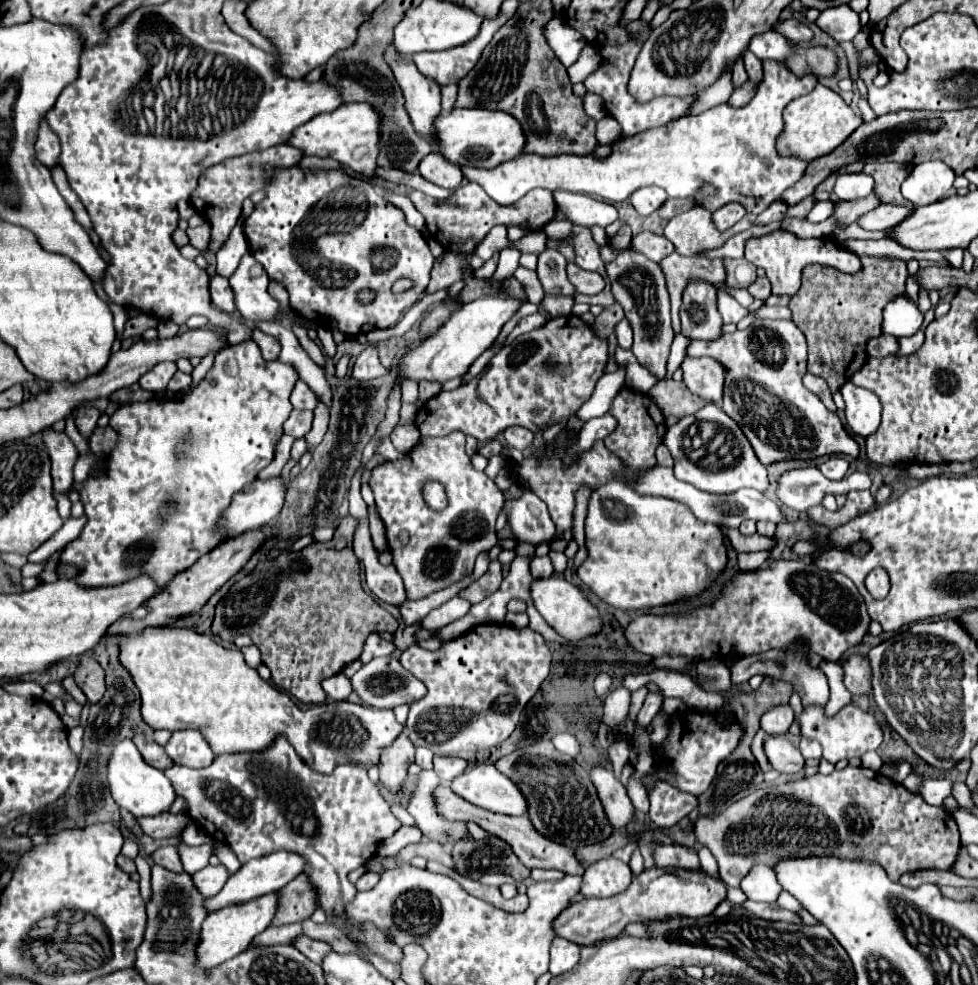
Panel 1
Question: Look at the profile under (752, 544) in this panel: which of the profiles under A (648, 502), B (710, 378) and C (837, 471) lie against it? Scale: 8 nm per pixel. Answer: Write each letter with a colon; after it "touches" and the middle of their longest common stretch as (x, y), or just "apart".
A: touches (722, 533)
B: apart
C: apart

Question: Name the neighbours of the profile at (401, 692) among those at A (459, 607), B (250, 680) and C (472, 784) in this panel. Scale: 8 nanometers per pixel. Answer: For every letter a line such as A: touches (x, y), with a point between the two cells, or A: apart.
A: apart
B: touches (374, 706)
C: apart

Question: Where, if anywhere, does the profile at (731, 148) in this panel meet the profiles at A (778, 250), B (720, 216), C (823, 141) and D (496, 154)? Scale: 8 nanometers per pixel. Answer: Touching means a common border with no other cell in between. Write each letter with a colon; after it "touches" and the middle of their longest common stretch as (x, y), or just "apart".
A: apart
B: touches (729, 203)
C: touches (783, 129)
D: touches (495, 165)

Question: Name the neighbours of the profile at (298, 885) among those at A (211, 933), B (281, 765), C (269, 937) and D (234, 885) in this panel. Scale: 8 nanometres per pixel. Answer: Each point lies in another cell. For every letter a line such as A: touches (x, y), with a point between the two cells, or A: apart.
A: touches (276, 907)
B: touches (313, 887)
C: touches (286, 924)
D: touches (290, 881)

